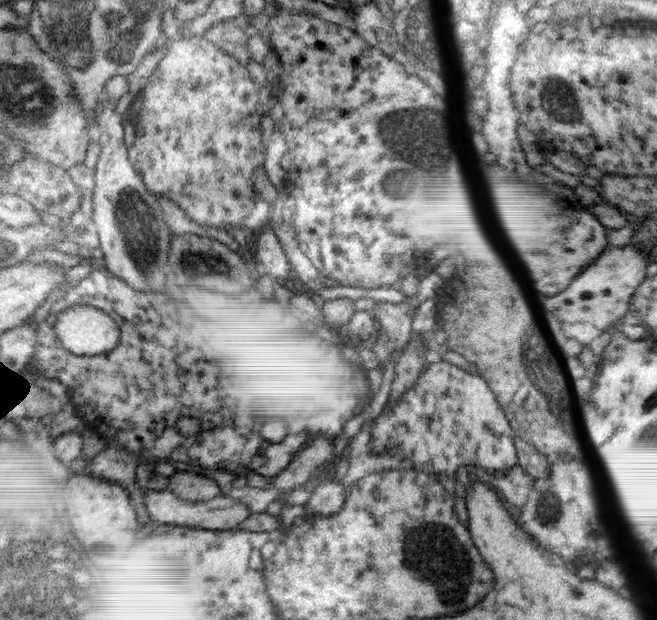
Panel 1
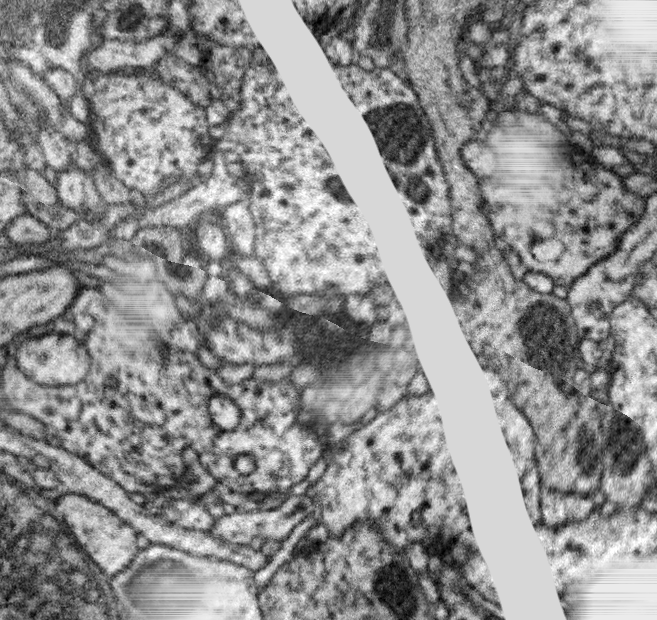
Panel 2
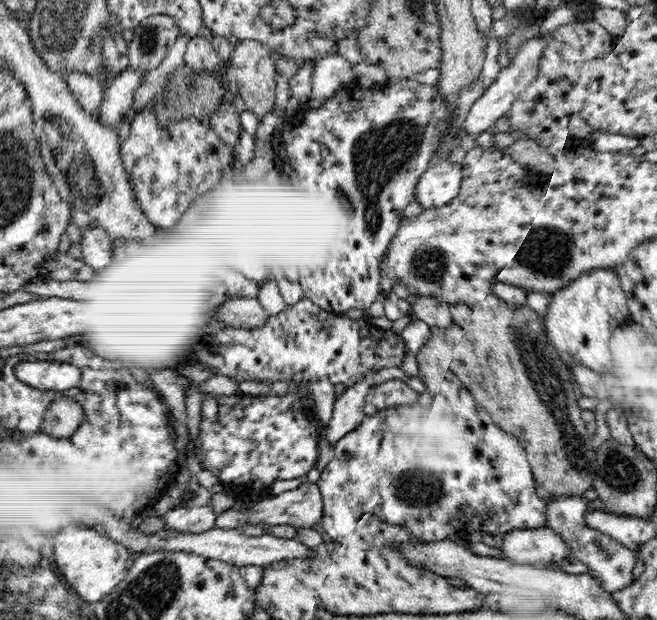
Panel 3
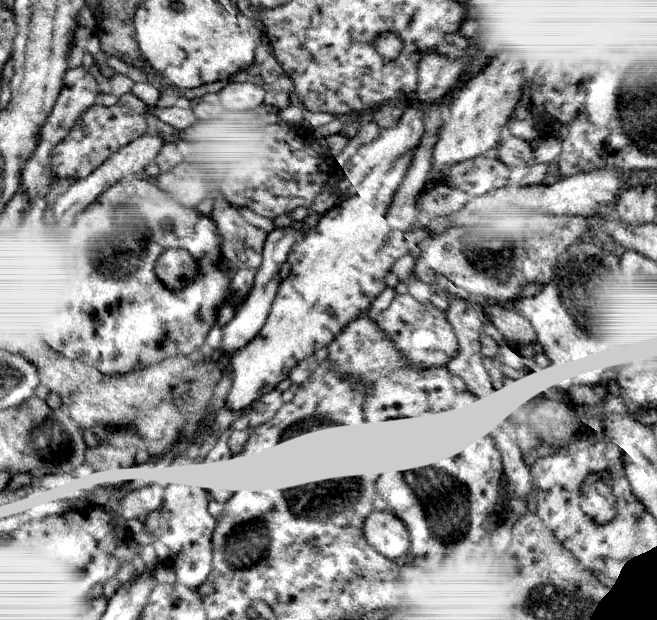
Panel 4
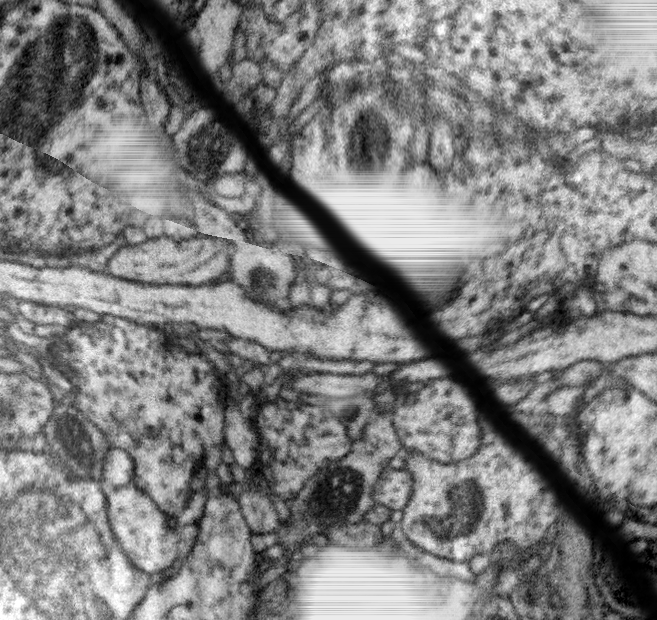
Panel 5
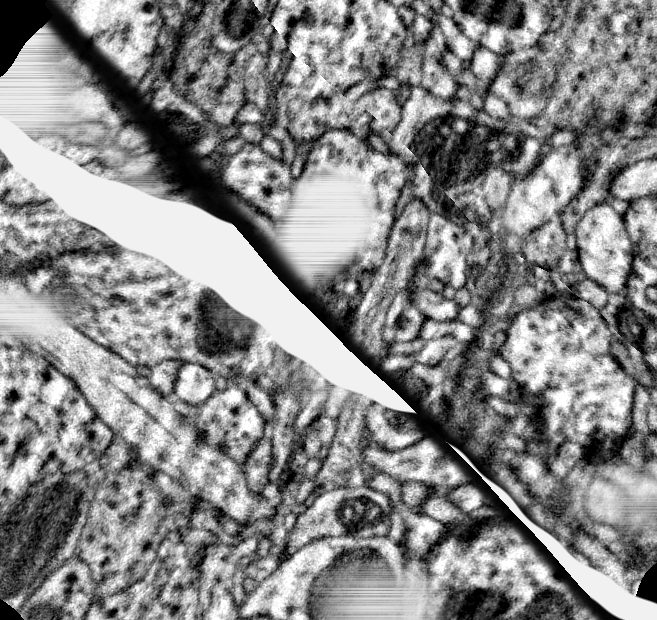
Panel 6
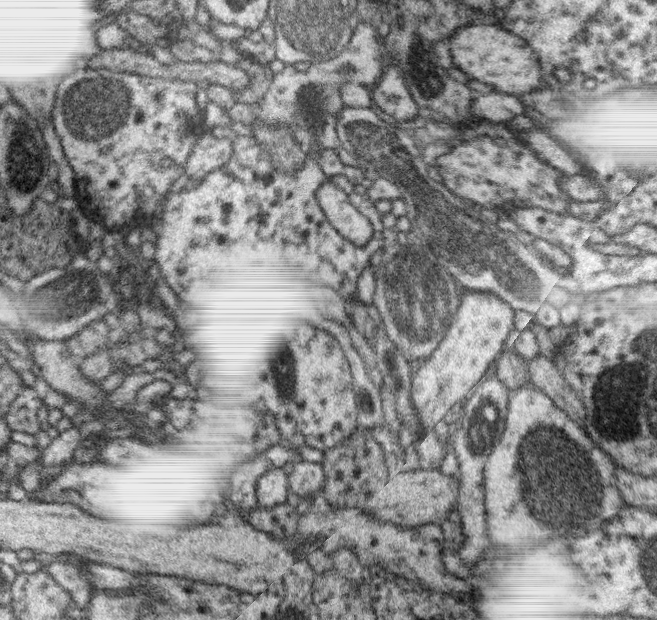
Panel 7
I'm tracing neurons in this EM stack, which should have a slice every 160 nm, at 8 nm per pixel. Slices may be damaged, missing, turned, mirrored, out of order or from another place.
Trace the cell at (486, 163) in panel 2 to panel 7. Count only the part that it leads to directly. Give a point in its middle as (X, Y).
(272, 488)

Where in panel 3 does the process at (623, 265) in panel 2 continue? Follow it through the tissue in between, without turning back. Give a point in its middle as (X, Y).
(579, 333)

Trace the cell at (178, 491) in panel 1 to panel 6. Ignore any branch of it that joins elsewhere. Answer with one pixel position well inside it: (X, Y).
(496, 187)

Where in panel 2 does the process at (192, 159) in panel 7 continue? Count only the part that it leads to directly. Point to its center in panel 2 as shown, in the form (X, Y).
(240, 529)

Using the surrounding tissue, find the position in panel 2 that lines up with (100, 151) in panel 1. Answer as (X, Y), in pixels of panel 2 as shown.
(55, 145)

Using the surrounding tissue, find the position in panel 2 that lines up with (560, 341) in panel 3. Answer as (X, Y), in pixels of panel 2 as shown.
(565, 322)

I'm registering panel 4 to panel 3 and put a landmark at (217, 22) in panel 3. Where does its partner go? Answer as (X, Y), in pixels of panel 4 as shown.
(616, 403)

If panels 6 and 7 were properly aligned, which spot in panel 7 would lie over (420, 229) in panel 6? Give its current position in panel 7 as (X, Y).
(304, 181)

